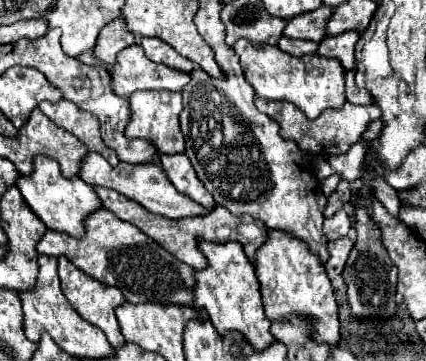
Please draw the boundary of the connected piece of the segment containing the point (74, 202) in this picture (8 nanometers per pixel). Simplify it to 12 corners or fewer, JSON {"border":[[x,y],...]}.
{"border":[[34,156],[16,180],[28,208],[50,228],[82,236],[100,210],[94,188]]}

